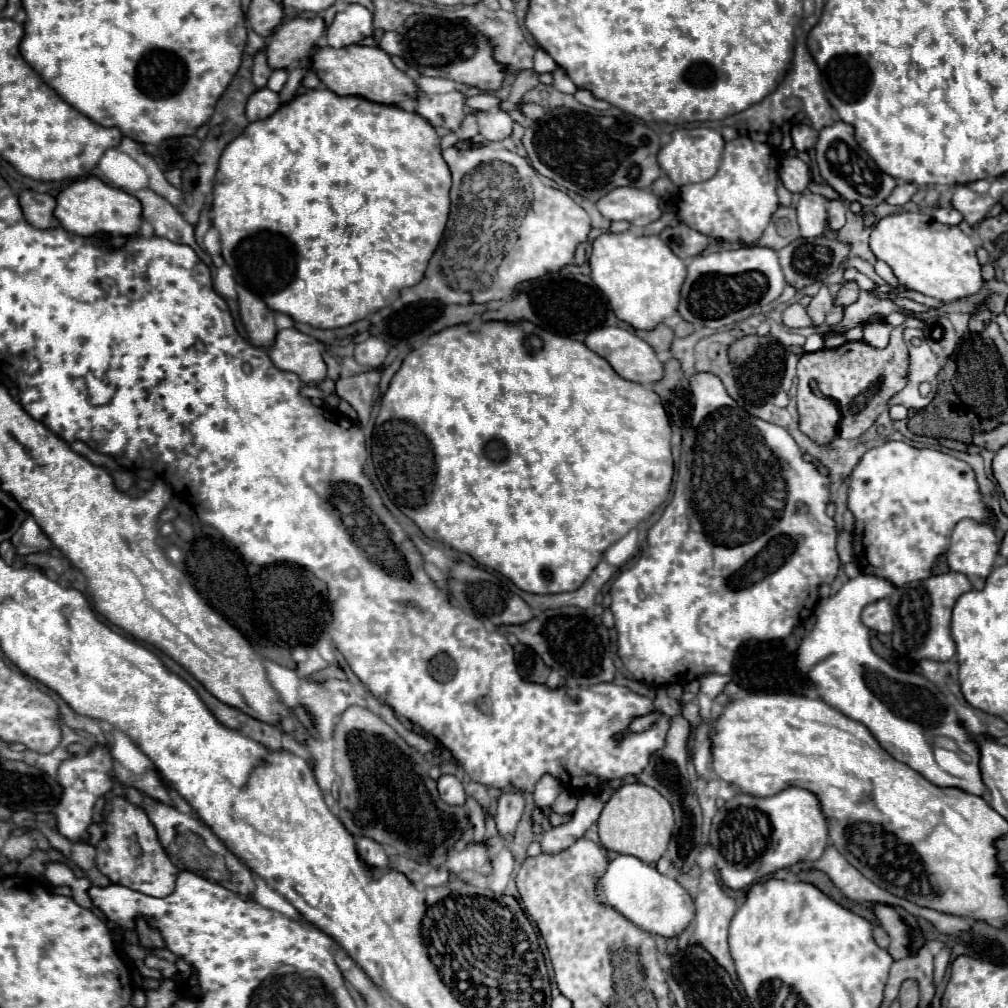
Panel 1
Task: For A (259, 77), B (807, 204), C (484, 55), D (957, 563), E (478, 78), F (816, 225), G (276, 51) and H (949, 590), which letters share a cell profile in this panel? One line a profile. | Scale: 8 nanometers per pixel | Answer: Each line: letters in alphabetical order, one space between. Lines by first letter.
A
B F
C E
D
G
H

